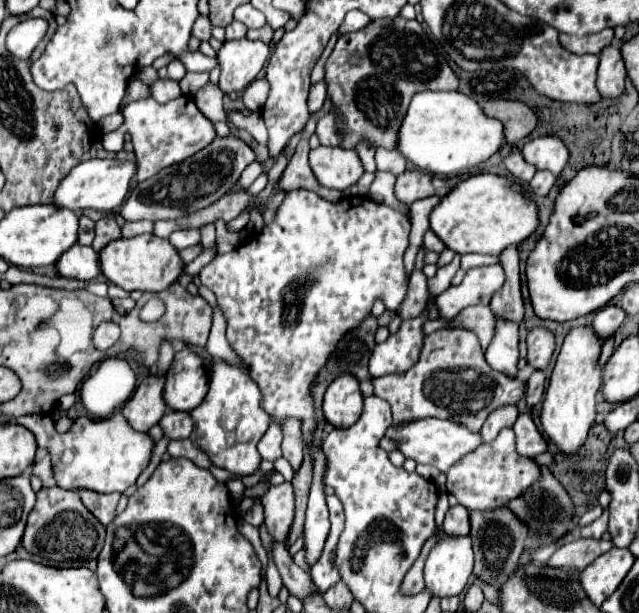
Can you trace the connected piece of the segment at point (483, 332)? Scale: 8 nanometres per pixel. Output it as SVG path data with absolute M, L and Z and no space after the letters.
M489 305L467 307L457 317L453 317L451 323L449 323L449 329L473 331L479 337L483 349L487 349L487 343L491 341L493 327L495 327L495 319L493 319L493 313L491 313Z

